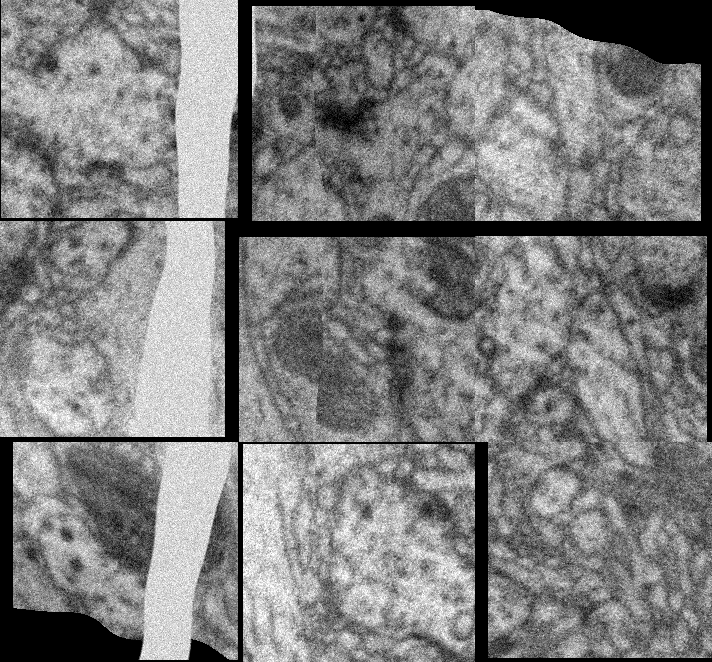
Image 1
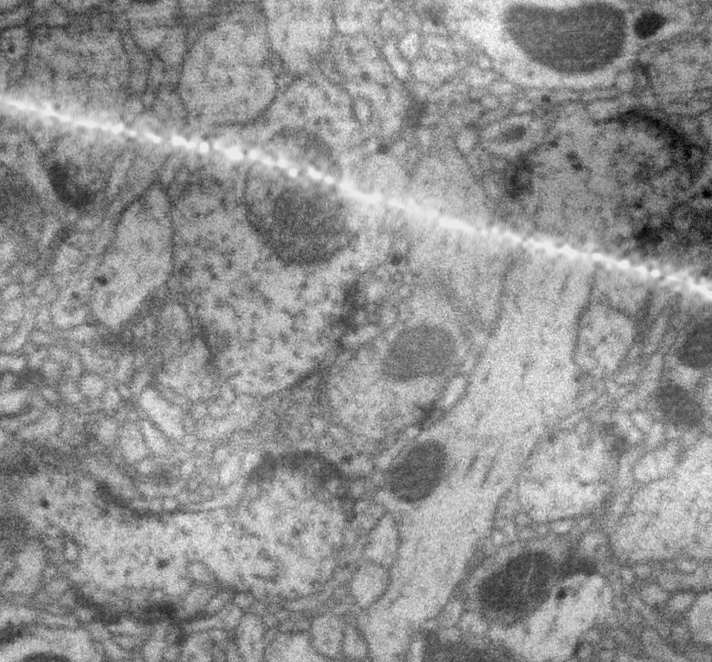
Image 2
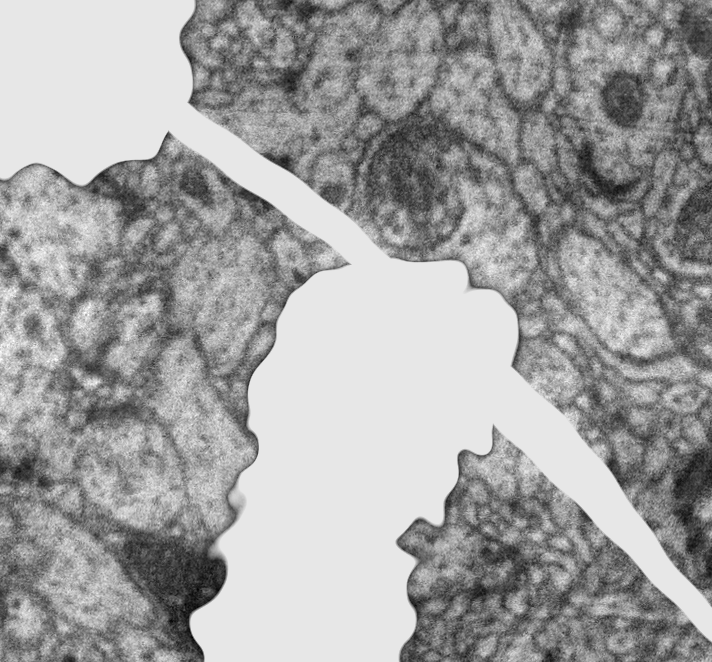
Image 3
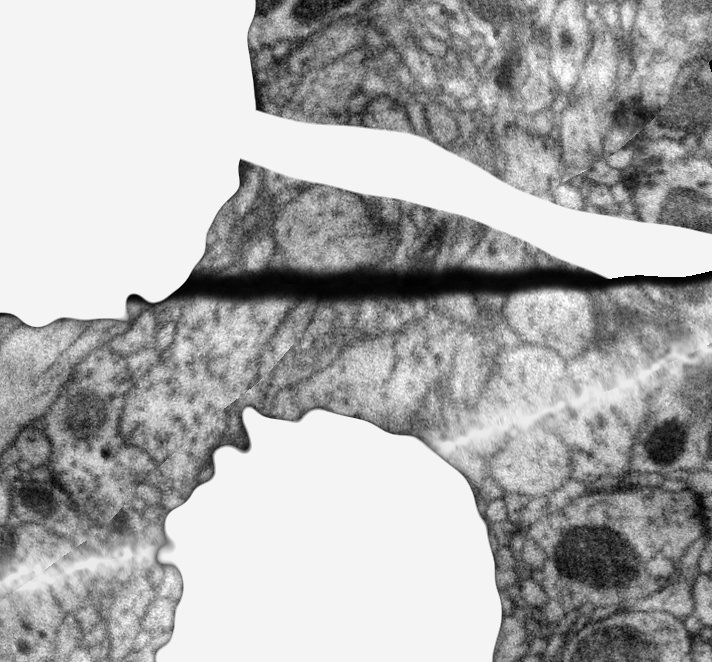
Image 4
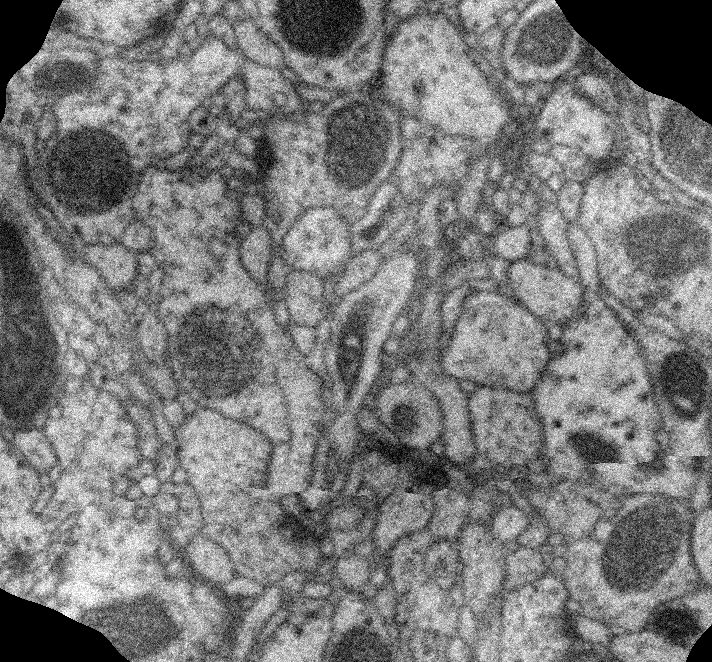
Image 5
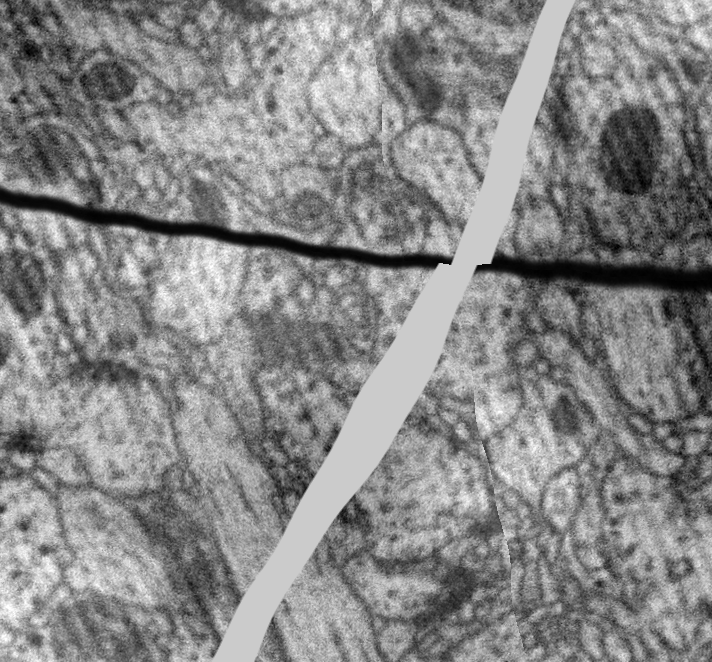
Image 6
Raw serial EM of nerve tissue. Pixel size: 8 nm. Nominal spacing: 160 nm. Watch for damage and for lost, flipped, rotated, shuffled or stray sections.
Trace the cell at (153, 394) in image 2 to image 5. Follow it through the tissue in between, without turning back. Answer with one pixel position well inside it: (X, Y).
(133, 115)

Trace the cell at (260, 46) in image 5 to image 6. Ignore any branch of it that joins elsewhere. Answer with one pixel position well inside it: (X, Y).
(586, 528)

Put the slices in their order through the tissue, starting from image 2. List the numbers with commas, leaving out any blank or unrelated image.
2, 1, 3, 6, 4, 5

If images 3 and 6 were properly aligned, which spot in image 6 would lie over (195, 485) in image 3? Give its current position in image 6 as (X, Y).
(182, 438)

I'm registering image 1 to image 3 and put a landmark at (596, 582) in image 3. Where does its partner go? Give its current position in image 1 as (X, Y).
(587, 642)

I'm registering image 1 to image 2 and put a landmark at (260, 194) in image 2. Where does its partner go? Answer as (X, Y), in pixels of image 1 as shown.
(503, 258)

